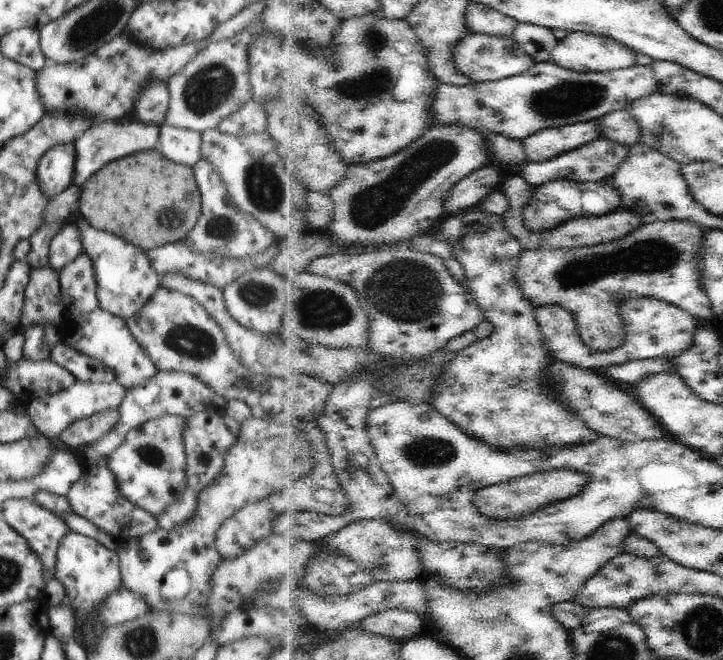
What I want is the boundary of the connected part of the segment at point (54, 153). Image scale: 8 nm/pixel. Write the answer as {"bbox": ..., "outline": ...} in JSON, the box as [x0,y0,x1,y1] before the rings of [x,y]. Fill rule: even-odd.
{"bbox":[36,142,76,197],"outline":[[[74,142],[58,144],[48,149],[38,161],[36,178],[44,194],[53,197],[74,184],[72,182],[74,170],[76,170]]]}

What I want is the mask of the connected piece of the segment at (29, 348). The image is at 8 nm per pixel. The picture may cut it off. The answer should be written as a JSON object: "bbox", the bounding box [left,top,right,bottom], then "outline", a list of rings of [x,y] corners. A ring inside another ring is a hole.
{"bbox":[23,323,61,361],"outline":[[[51,323],[33,324],[24,329],[23,357],[26,361],[42,361],[51,358],[52,350],[61,340],[61,328]]]}

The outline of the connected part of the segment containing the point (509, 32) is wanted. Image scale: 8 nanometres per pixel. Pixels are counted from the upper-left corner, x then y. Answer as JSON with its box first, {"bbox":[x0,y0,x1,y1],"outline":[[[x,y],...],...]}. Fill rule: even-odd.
{"bbox":[468,1,521,37],"outline":[[[473,1],[468,8],[468,27],[472,32],[498,37],[514,37],[521,23],[495,7]]]}

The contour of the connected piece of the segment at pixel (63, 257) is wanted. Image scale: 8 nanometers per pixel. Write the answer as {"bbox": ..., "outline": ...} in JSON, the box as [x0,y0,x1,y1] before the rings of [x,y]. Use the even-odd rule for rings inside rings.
{"bbox":[49,219,83,274],"outline":[[[70,219],[50,242],[49,265],[58,274],[83,251],[78,232],[80,232],[78,226],[74,224],[73,219]]]}

